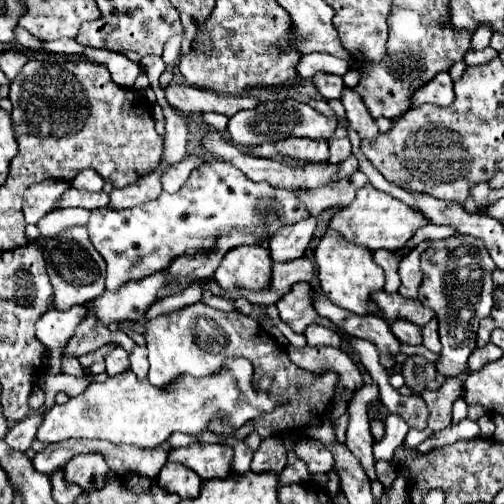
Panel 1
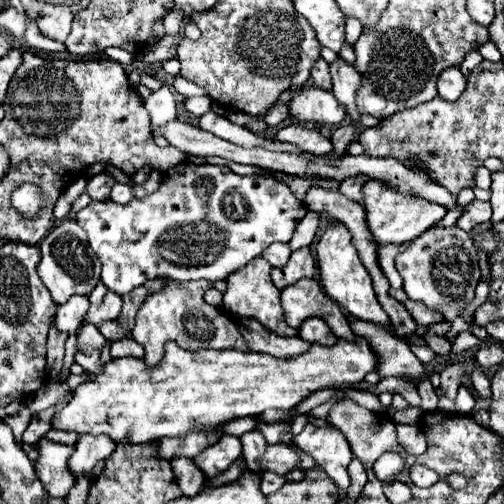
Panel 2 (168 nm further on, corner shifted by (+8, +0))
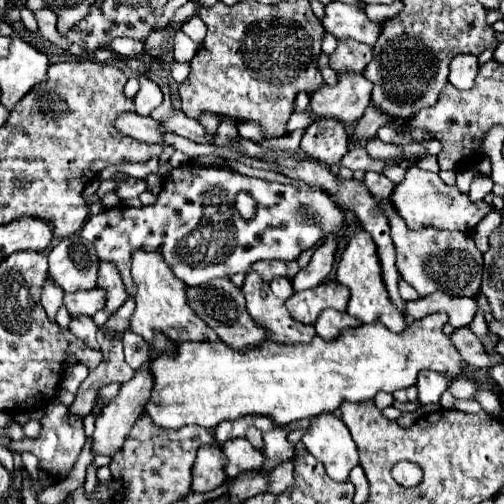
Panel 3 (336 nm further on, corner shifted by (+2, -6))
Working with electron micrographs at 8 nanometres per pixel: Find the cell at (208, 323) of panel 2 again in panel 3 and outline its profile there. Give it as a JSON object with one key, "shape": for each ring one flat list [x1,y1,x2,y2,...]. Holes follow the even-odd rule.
{"shape":[[134,251,132,255,132,277,138,285,138,291,134,295,136,299,136,311,130,319,130,329,138,333,150,349,154,349,156,333,162,333,172,343,184,343,184,341,220,341,216,331,208,327,204,319,200,319,194,309,188,305,186,285,172,273,172,269,164,263,162,255,158,253,146,253,146,251]]}

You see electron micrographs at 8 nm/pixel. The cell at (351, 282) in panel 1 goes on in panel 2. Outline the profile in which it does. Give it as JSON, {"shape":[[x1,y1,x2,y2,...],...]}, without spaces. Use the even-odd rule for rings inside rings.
{"shape":[[338,223,338,225,332,225,326,229,326,233,322,235,322,239,316,247,316,257,318,257,322,287,332,301,336,301,342,309,346,309,348,315,354,315,356,319,372,321,372,323,380,323,380,325,390,323,390,317,386,315,386,311,382,309,382,305,376,299,376,293,372,289,372,279,370,279,366,267,362,265,362,261,356,253,356,247,352,245,352,235,348,233,348,229,344,225]]}

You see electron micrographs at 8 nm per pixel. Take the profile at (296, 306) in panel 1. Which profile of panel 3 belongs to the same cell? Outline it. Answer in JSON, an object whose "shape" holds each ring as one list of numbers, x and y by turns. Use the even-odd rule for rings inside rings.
{"shape":[[324,281,322,285,318,285,314,289,294,293,286,301,286,307,296,321,314,323,318,319,318,315,328,307,332,307,336,311,346,311,348,295,350,293,340,283]]}

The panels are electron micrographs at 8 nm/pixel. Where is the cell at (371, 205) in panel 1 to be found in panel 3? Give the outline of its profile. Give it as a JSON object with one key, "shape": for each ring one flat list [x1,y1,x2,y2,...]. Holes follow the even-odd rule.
{"shape":[[410,167,406,171,406,177,402,183,396,185,396,189,390,195,390,203,396,209,398,215,406,221,408,229,416,231,422,227,434,227,434,229,446,229,446,231,462,231,472,233,478,221,490,211,488,203,472,203,468,195,462,195,456,187,448,187,442,183,442,179,436,173,422,171,418,167]]}

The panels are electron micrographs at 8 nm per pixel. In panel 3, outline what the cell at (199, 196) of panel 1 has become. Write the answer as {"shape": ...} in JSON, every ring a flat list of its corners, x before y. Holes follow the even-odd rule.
{"shape":[[188,163,188,165,174,169,170,175,164,177,162,191,158,193,158,199,154,205,140,207,140,209,132,209,132,207,124,207,124,205,104,209,104,211,90,215,86,219,80,235,82,235,82,239,86,239,88,243,94,245,100,261,114,263,118,267,126,293,134,295,136,283,130,275,130,255,138,249,158,251,182,283,186,283,188,287,202,289,202,287,210,287,210,283,214,279,232,277,236,273,248,273,250,267,262,259,268,259,268,261,270,259,284,259,284,261,298,259,298,255,304,249,318,243,324,235,336,235,340,231,342,223,344,223,342,209,336,207,336,203,324,191,318,191,316,187,296,189,292,185,270,183,264,179,246,177,246,175,240,175,238,171,232,171,232,169,202,167,202,165],[240,191,246,191,258,203,256,215,252,219,242,219,236,205,234,205,234,197]]}

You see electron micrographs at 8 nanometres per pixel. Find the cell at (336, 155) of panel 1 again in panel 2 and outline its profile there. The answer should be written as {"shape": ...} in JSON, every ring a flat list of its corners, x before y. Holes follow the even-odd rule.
{"shape":[[344,123,344,125,336,127,330,137,330,141,334,143,334,151,344,153,348,149,348,145,354,141,354,137,356,137,356,129,352,123]]}

